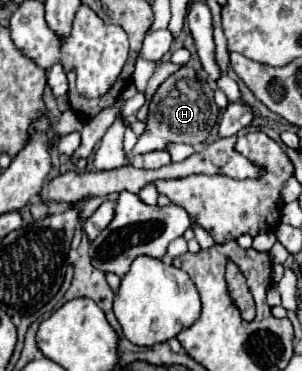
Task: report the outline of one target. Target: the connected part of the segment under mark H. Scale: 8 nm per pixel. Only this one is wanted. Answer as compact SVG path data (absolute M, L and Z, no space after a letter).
M183 65L179 71L169 75L155 95L149 101L149 115L145 121L143 135L137 137L137 143L131 155L149 153L149 151L163 151L171 143L187 143L191 147L199 147L209 137L211 129L219 121L219 107L213 101L211 85L195 73L189 65Z

